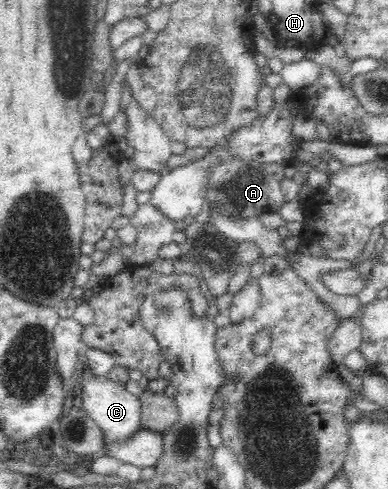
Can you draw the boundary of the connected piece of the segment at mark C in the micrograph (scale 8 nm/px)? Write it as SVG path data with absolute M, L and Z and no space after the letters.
M93 375L83 381L79 392L81 393L81 407L89 412L89 416L103 430L105 444L125 439L142 427L140 424L140 399L127 391L123 382L110 379L108 375Z

